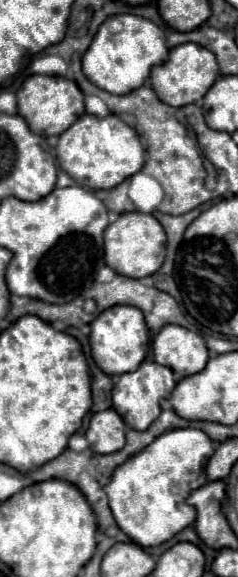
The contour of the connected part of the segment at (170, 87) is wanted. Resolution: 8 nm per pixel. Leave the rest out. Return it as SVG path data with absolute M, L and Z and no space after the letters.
M187 42L187 44L175 46L169 52L169 60L165 64L153 68L151 86L157 92L161 102L165 102L169 106L187 106L187 104L199 104L217 76L219 76L219 68L217 68L215 54L199 44Z

